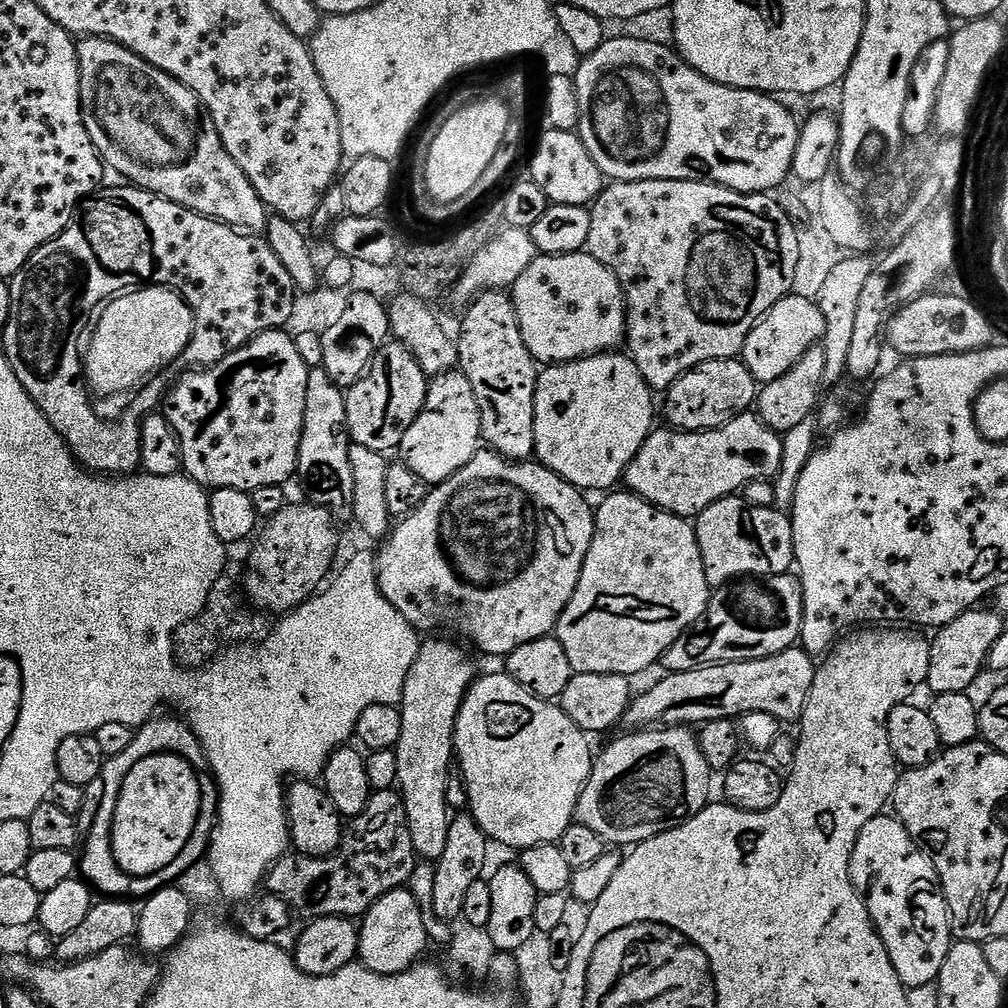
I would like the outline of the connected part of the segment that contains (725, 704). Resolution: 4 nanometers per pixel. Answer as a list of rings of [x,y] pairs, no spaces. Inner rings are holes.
[[[793,646],[770,658],[743,660],[729,664],[708,664],[685,672],[669,672],[653,688],[637,695],[628,706],[623,723],[632,730],[653,726],[703,726],[710,720],[730,720],[761,712],[781,722],[799,721],[810,698],[818,667],[813,653]]]

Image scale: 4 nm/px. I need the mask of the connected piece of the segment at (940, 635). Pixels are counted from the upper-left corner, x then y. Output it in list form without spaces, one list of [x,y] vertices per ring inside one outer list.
[[[980,611],[964,612],[931,637],[932,653],[926,684],[929,689],[933,688],[933,693],[966,692],[970,682],[986,668],[990,650],[994,650],[994,642],[998,642],[998,638],[1006,631],[1006,624],[998,613]]]

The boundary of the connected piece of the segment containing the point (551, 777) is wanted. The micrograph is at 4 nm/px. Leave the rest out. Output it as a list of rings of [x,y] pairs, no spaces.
[[[501,674],[501,676],[484,676],[473,683],[472,687],[464,696],[464,701],[460,707],[460,713],[456,719],[456,734],[454,737],[454,756],[458,761],[459,775],[463,776],[468,791],[468,808],[471,816],[478,822],[480,829],[488,835],[489,841],[505,844],[508,848],[523,850],[533,848],[539,844],[554,844],[560,841],[562,834],[574,823],[578,798],[586,786],[586,782],[592,773],[594,763],[594,751],[588,745],[589,737],[566,718],[566,714],[560,709],[559,703],[543,700],[534,695],[530,690],[526,690],[519,684],[513,676]]]

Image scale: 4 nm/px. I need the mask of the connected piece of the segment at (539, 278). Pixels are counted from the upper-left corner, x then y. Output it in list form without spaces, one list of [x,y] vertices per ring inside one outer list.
[[[587,251],[565,256],[537,255],[522,276],[510,287],[514,310],[518,314],[520,333],[530,354],[541,365],[565,364],[600,352],[619,349],[625,343],[626,314],[624,313],[624,291],[618,278],[598,258],[589,256]]]

